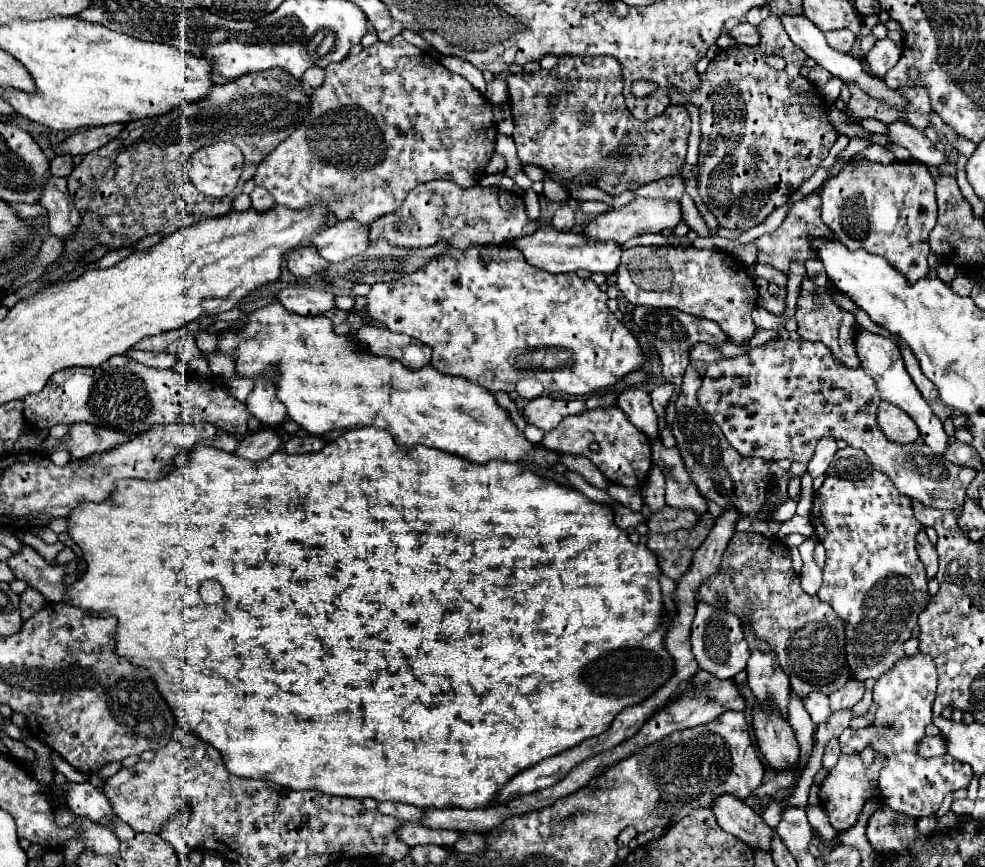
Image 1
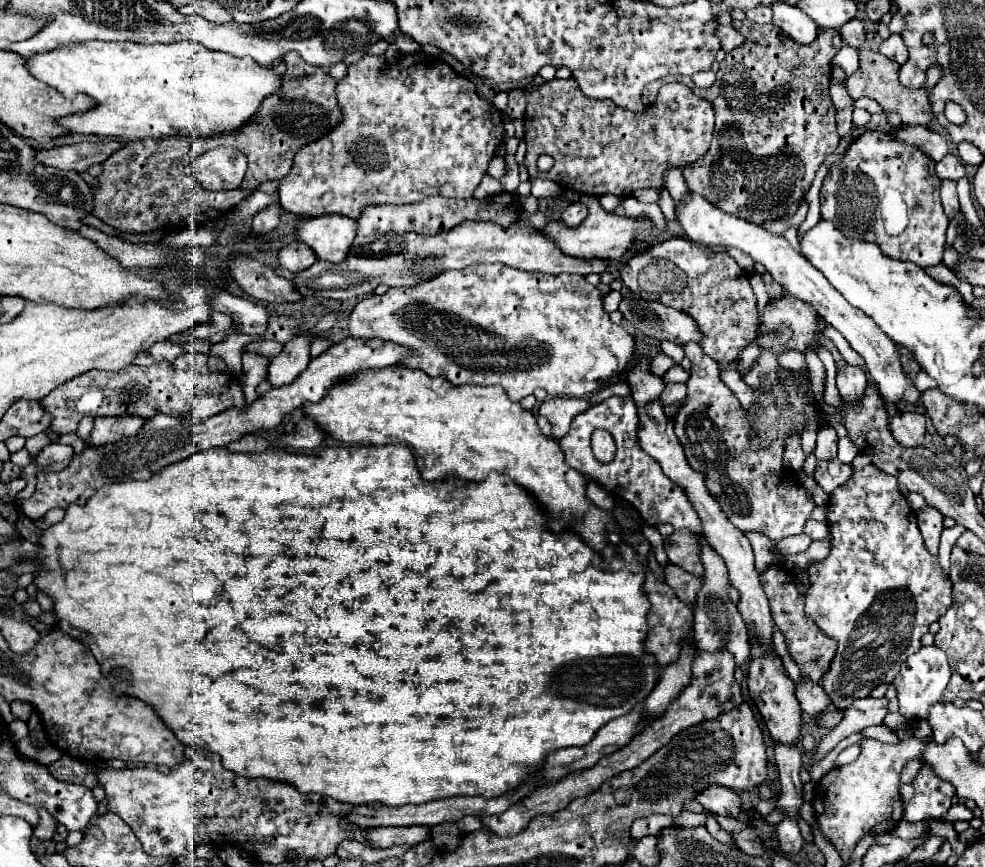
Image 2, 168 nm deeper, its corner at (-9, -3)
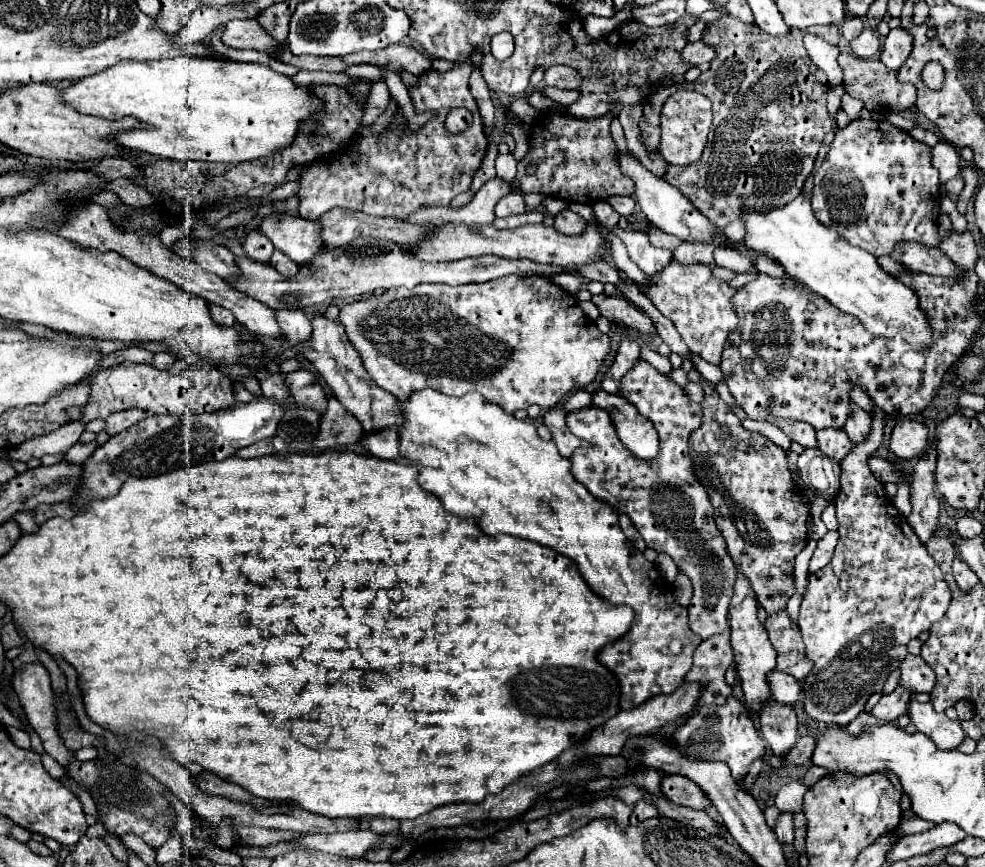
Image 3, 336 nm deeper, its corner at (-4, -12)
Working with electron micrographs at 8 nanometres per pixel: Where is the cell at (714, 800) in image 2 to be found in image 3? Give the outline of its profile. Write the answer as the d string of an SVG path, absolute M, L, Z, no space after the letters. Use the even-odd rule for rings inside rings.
M663 775L661 777L661 791L663 795L677 803L677 805L685 805L685 807L693 807L693 809L707 809L711 803L709 799L703 795L703 791L691 783L691 779L681 777L681 775Z

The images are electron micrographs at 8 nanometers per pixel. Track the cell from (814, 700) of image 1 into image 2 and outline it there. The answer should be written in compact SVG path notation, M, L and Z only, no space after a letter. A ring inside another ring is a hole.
M802 676L802 684L796 688L796 698L798 698L802 710L804 710L806 714L814 716L814 718L816 718L818 714L830 710L830 706L832 706L832 702L830 702L830 698L826 698L826 692L822 690L822 686L812 684L812 682L810 682L808 678L804 678L804 676Z

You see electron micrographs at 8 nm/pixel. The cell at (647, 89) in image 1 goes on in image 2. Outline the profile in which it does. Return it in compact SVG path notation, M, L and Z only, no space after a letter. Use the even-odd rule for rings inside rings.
M734 20L734 28L746 36L746 42L726 54L726 58L720 62L720 70L716 72L716 82L714 82L710 88L696 88L696 84L694 84L692 80L688 80L686 76L666 76L666 78L660 78L658 82L652 82L650 86L644 86L644 90L642 90L642 102L644 102L646 106L654 104L654 102L656 102L656 96L658 96L658 90L660 90L664 84L670 84L670 82L680 82L680 84L688 86L688 88L690 88L694 94L698 94L700 98L706 98L706 100L714 106L714 112L716 112L716 128L714 128L712 146L710 146L710 150L708 150L698 162L694 162L694 166L688 166L688 168L682 172L682 174L684 174L684 180L686 180L686 184L690 186L690 190L694 190L696 194L704 196L704 198L710 200L714 206L718 206L718 208L736 208L736 210L738 210L738 208L744 208L744 218L746 218L748 222L764 224L764 222L768 222L768 220L778 220L778 218L786 218L786 216L788 216L790 206L792 206L794 202L802 200L802 198L806 196L806 192L810 190L810 186L812 186L812 182L814 182L814 178L816 178L816 172L818 172L818 168L824 164L826 156L832 154L832 152L836 152L836 148L838 148L838 144L840 144L840 134L838 134L838 130L836 130L836 108L834 108L834 104L832 104L832 100L830 100L830 90L828 90L828 86L830 86L830 72L832 72L830 60L832 60L832 56L838 52L838 48L844 46L844 42L842 42L838 30L824 30L824 28L820 30L818 38L816 38L812 44L806 44L806 46L794 42L786 32L778 30L778 26L774 26L774 24L764 24L764 26L760 26L760 24L754 24L754 22L750 22L750 20L742 20L742 22L740 22L740 20Z

